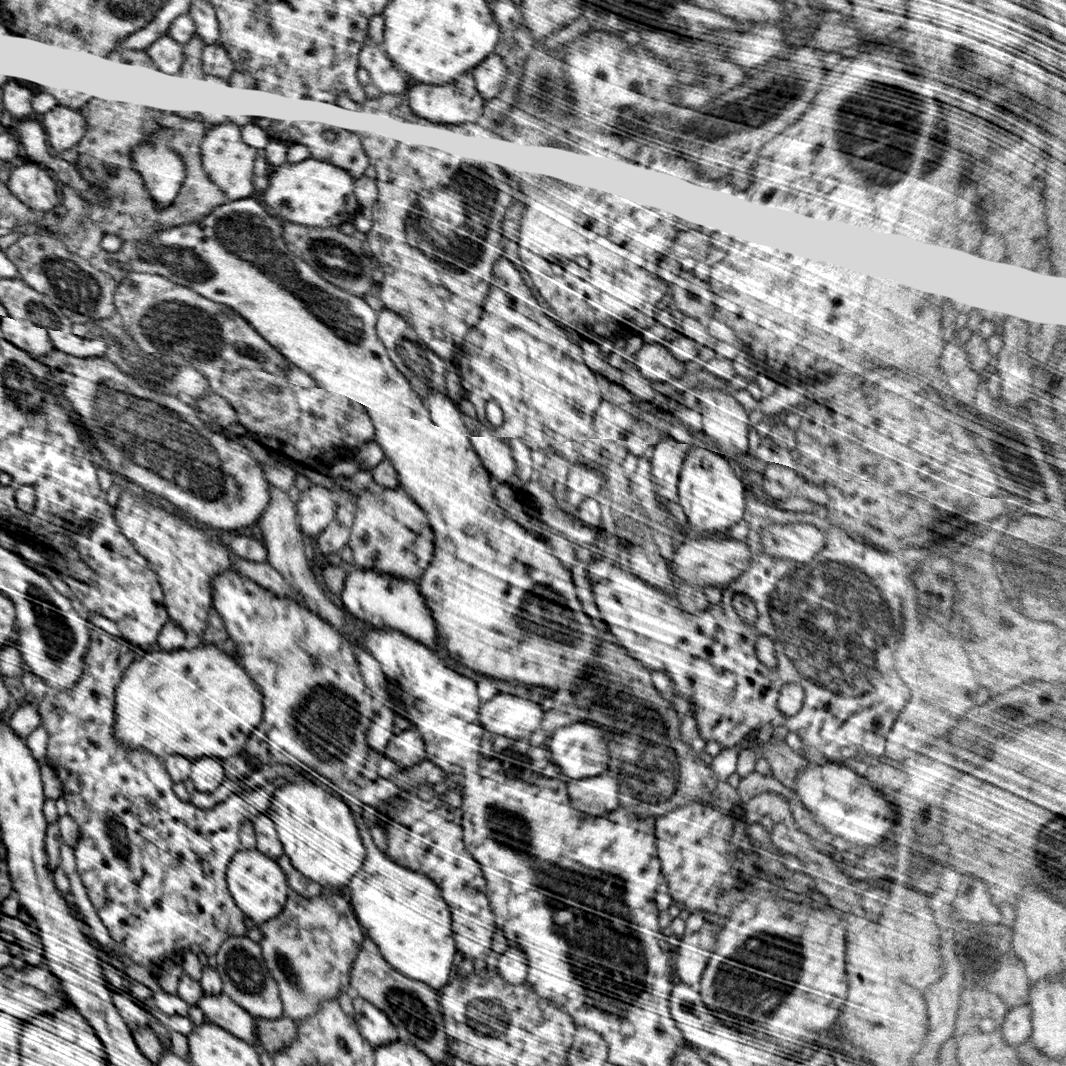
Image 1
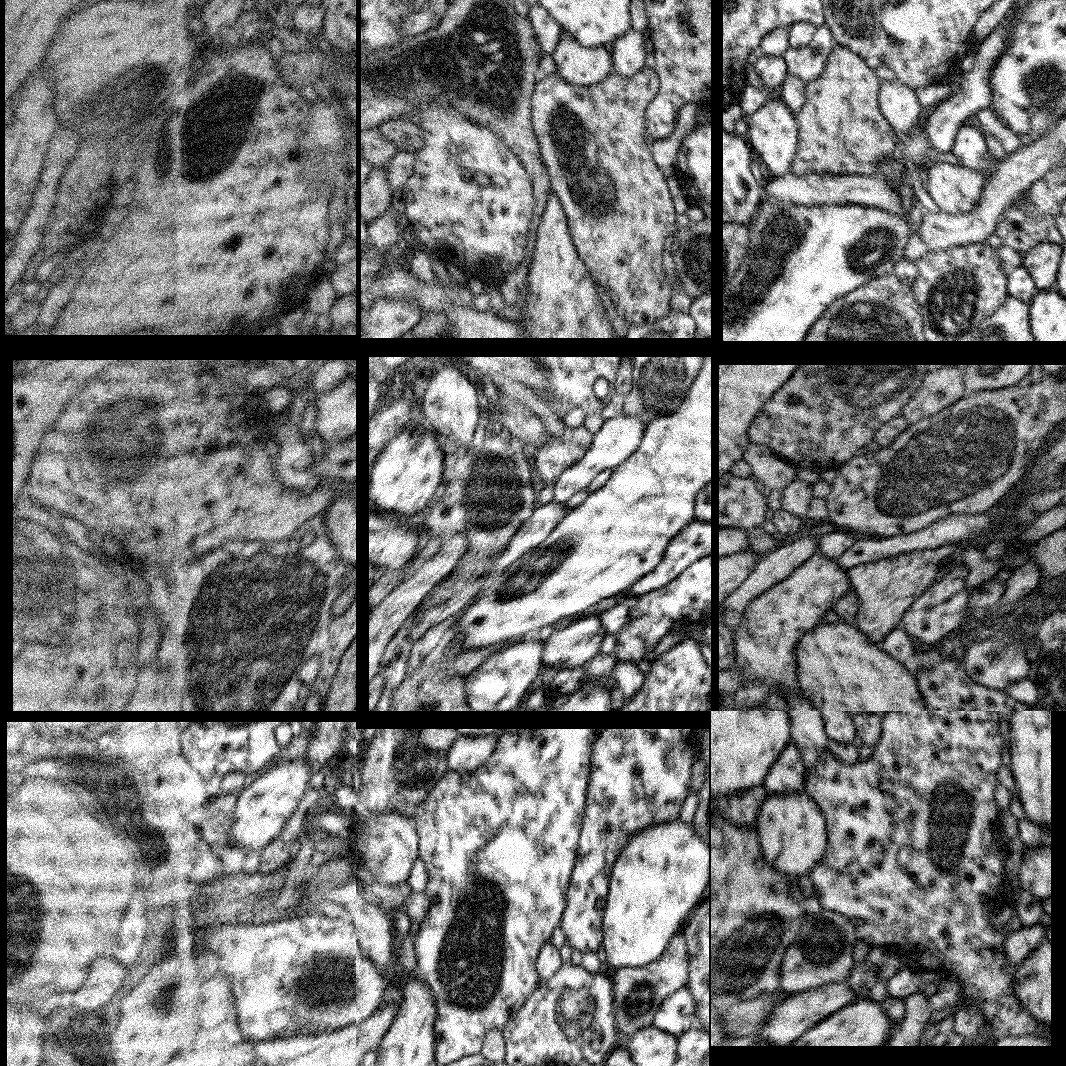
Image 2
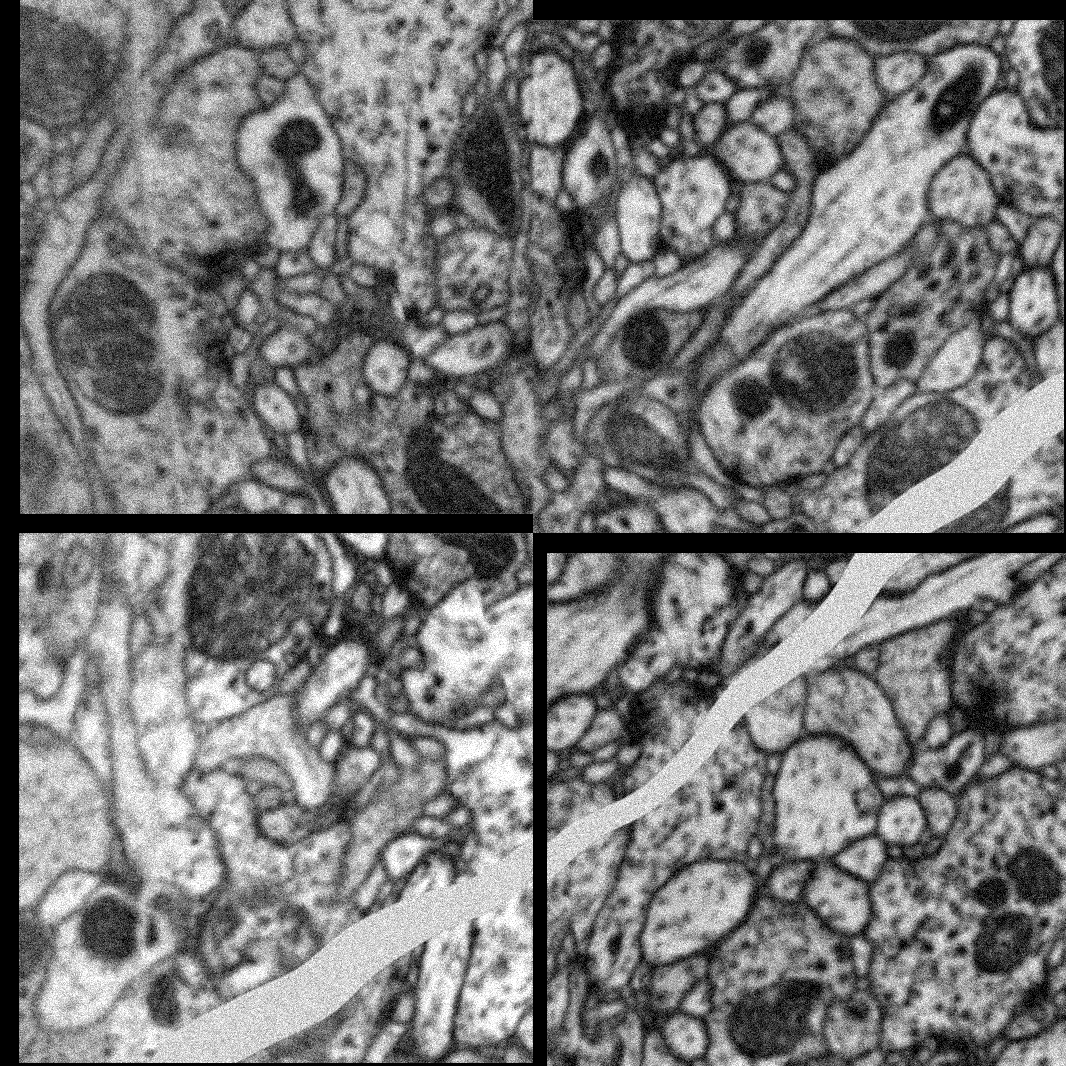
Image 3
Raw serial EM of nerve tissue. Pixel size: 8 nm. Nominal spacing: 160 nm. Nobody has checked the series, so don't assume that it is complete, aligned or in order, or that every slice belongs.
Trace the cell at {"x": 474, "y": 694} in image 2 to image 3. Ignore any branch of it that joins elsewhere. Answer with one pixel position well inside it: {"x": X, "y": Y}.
{"x": 562, "y": 726}

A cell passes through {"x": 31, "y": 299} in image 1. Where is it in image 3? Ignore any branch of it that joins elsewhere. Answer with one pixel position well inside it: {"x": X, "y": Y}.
{"x": 956, "y": 361}

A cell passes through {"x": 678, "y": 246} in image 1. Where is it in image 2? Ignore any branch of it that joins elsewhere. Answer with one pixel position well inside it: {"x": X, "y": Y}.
{"x": 375, "y": 151}

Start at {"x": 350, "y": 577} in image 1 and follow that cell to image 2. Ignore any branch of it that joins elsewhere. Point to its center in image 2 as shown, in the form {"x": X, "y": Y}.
{"x": 701, "y": 538}

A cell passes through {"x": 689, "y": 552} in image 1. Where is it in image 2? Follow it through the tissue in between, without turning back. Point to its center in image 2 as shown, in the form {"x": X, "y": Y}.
{"x": 376, "y": 544}

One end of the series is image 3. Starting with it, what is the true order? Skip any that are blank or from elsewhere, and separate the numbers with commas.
3, 2, 1

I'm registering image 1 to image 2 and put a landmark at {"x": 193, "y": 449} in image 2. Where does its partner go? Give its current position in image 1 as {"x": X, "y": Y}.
{"x": 839, "y": 455}

